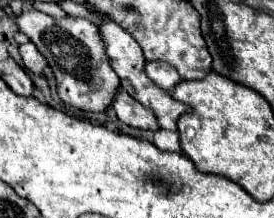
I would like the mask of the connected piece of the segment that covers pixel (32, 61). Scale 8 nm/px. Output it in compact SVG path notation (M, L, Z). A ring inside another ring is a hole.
M32 41L20 45L20 55L24 59L24 67L34 73L34 75L42 75L44 67L46 67L46 59L40 55L40 51L36 49L36 45Z

